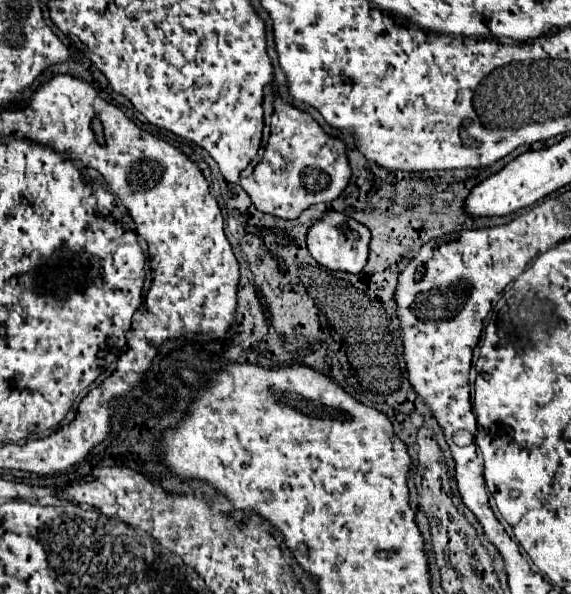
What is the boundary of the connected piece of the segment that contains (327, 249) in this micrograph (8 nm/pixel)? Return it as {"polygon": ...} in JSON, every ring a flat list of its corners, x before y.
{"polygon":[[328,212,308,232,308,252,312,254,312,258,330,270,342,270,350,274,358,274,366,266,368,242,370,230,340,212]]}

